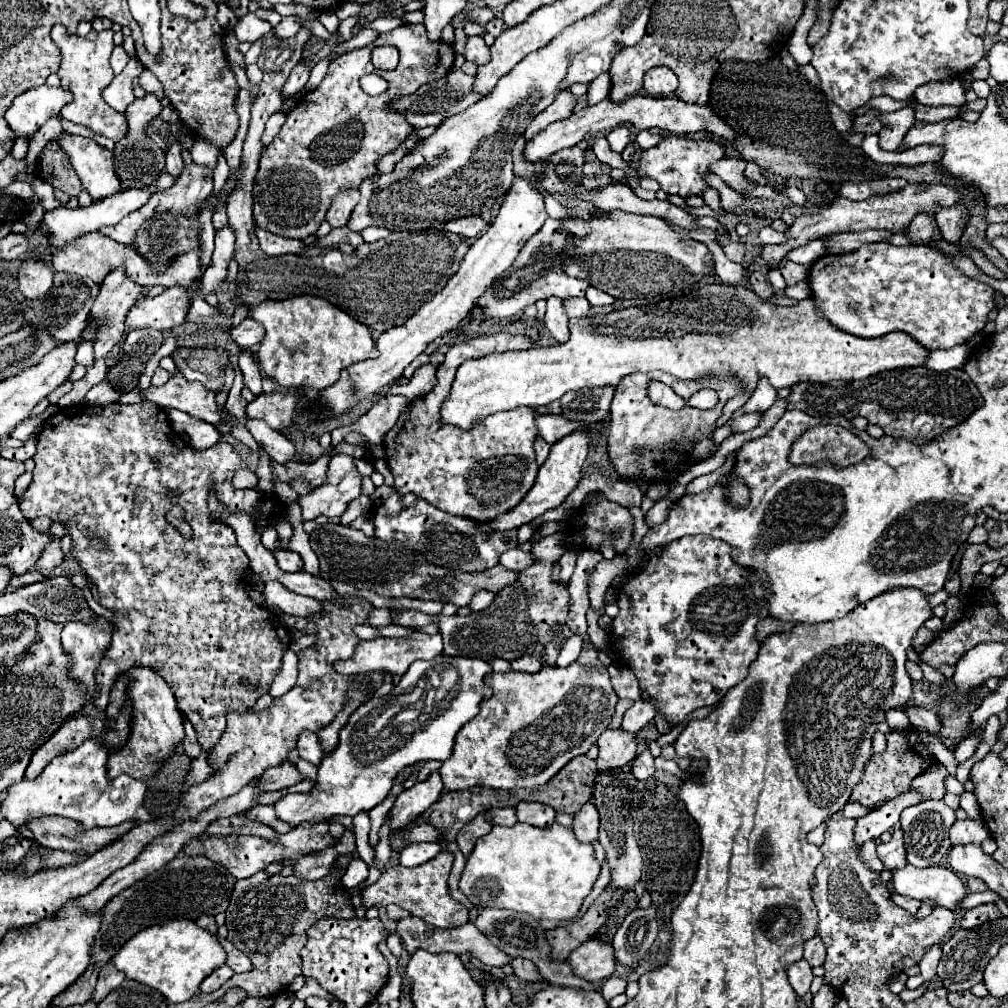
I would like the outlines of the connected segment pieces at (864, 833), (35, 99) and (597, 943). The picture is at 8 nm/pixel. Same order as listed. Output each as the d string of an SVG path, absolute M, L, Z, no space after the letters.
M911 790L911 792L905 792L903 796L897 796L889 802L885 802L881 808L875 808L867 816L859 818L855 824L855 830L853 830L855 844L861 846L867 840L877 840L883 832L887 832L899 824L899 816L901 816L903 808L919 804L919 800L921 800L921 796L915 790Z
M39 86L15 98L5 114L5 120L17 136L33 136L51 116L59 114L61 108L71 100L73 92L67 88Z
M593 938L571 952L569 964L579 978L589 982L601 982L615 972L617 960L613 956L611 944Z

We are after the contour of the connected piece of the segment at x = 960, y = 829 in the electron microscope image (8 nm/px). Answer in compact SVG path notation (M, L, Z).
M955 820L949 832L951 844L981 844L989 836L985 824L973 820Z

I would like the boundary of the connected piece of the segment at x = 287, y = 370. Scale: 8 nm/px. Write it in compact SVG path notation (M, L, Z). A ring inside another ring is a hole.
M295 296L283 302L265 300L251 308L251 318L267 330L257 350L263 372L283 388L303 388L303 408L315 408L319 392L335 384L343 368L377 356L369 328L317 296Z

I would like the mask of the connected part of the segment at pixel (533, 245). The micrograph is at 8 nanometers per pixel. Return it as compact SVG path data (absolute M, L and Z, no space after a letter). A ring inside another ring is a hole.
M547 220L543 228L523 246L521 254L515 258L515 264L511 264L511 268L503 272L503 276L499 276L499 280L495 280L495 284L491 284L491 288L487 288L487 292L477 300L475 306L483 310L483 320L509 318L521 312L525 306L535 304L537 300L547 300L551 296L557 296L561 300L585 296L589 284L577 278L569 278L563 272L563 256L559 256L559 252L563 248L571 250L573 244L563 238L567 234L563 230L559 232L559 226L559 220Z

